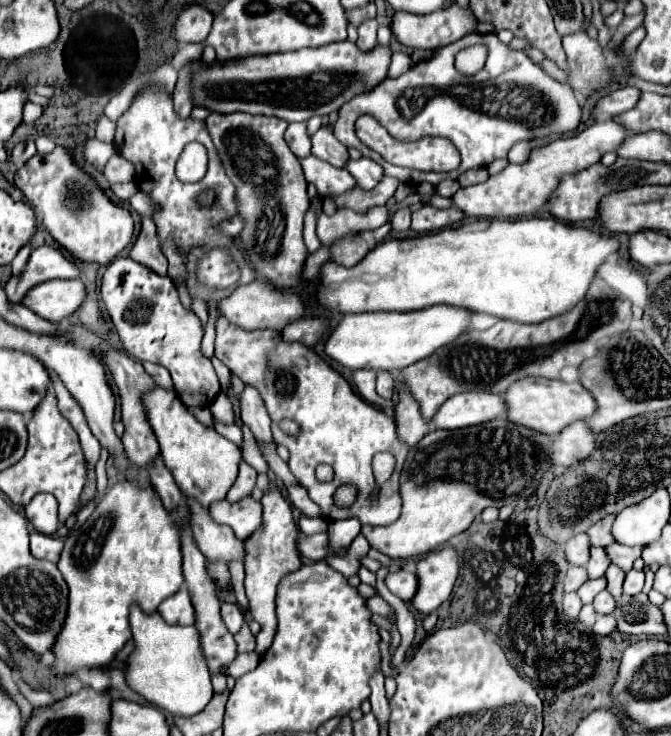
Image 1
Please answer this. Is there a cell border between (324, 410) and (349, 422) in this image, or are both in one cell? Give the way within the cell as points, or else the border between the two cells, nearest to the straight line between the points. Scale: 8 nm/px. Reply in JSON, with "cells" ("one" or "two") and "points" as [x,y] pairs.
{"cells":"one","points":[[342,411]]}

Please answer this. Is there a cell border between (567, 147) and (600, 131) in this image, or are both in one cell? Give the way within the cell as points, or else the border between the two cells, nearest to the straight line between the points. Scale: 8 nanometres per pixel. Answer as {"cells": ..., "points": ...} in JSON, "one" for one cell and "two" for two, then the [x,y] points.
{"cells":"one","points":[[583,138]]}

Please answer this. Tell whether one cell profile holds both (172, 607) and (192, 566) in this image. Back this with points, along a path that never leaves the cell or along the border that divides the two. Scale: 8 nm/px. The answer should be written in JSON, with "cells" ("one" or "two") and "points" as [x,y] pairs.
{"cells":"two","points":[[184,585],[187,587],[192,605],[194,606],[194,625]]}

